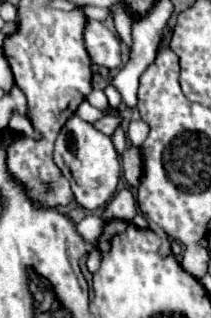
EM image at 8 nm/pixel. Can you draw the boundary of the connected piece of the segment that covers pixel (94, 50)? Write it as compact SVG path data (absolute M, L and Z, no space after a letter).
M88 19L86 31L84 31L84 41L88 55L92 63L104 65L110 71L118 71L122 61L120 61L120 39L100 21Z

